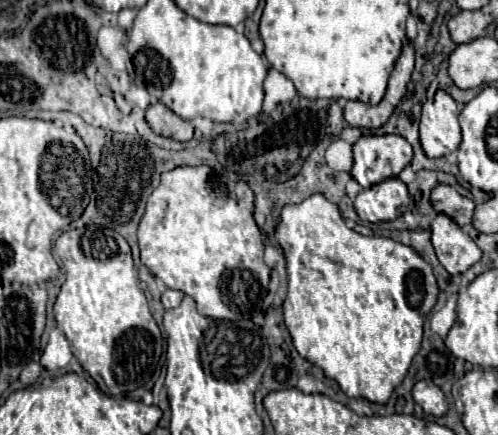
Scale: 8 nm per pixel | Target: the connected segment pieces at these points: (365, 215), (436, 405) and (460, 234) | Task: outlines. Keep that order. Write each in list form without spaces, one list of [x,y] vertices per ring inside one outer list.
[[[390,177],[370,189],[364,189],[354,199],[354,209],[364,223],[392,221],[408,207],[408,189],[398,177]]]
[[[418,381],[412,389],[412,395],[414,395],[414,401],[424,409],[426,415],[434,415],[434,417],[440,417],[446,413],[448,405],[446,405],[446,397],[444,393],[440,391],[438,385],[434,385],[432,381]]]
[[[444,213],[436,215],[430,229],[436,257],[448,273],[464,273],[470,265],[480,261],[482,253],[478,245]]]

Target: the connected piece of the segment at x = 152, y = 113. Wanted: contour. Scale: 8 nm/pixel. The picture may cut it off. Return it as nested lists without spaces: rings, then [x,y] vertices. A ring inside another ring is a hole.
[[[152,103],[146,111],[146,121],[150,123],[152,131],[170,139],[190,141],[194,137],[194,127],[190,121],[178,117],[172,109],[162,103]]]

